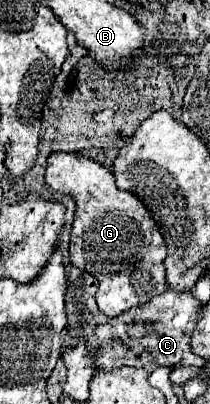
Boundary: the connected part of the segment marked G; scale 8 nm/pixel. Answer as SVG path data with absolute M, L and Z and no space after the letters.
M52 152L48 158L48 168L46 168L46 184L54 192L66 192L76 200L76 216L74 216L74 226L72 226L72 236L70 236L70 264L98 278L100 288L96 292L96 302L98 306L102 306L102 310L106 310L106 314L114 316L116 308L120 308L122 312L122 310L128 310L130 306L142 306L150 298L166 292L164 238L156 222L150 218L148 210L144 208L144 204L134 194L120 190L116 186L114 176L102 164L76 156L76 154Z

